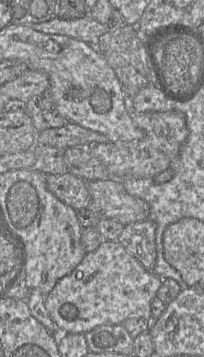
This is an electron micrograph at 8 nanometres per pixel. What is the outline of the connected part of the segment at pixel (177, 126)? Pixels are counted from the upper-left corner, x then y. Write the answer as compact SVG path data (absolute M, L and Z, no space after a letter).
M180 108L168 112L136 113L131 116L135 125L145 133L142 140L89 144L92 155L106 166L110 174L109 180L124 182L131 178L153 178L169 168L188 138L186 116Z

